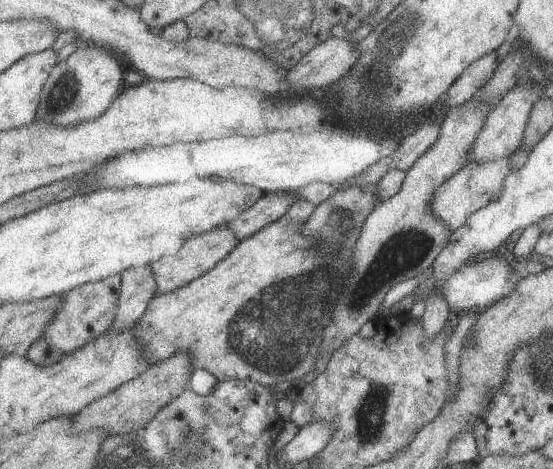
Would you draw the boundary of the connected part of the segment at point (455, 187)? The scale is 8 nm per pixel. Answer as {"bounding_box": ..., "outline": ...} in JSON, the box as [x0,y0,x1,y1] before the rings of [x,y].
{"bounding_box":[428,157,516,232],"outline":[[[509,157],[486,161],[482,164],[471,162],[464,165],[455,175],[447,178],[438,188],[433,190],[428,201],[429,213],[440,221],[450,232],[463,225],[475,210],[482,208],[502,195],[502,181],[516,171],[509,165]]]}

